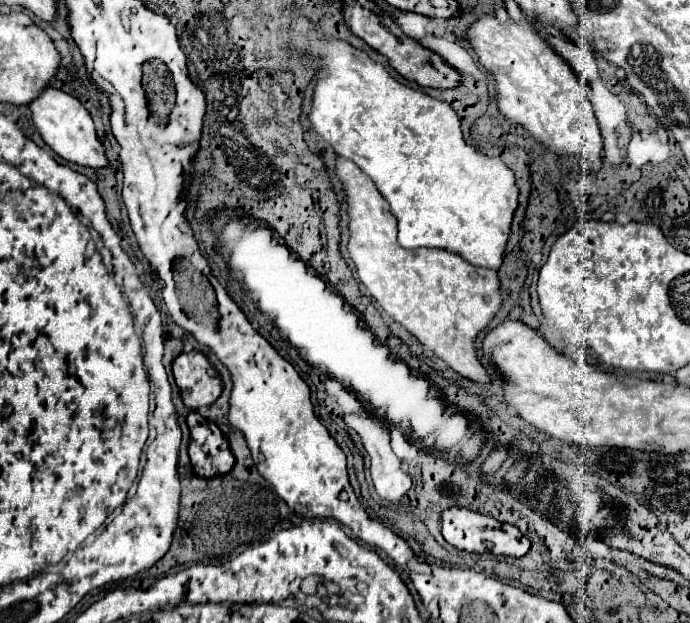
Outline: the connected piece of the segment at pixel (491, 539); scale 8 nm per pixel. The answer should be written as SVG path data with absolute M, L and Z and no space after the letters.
M446 509L442 513L442 535L444 539L462 551L468 553L494 553L494 555L508 555L508 557L524 557L530 549L530 541L518 531L518 527L510 523L500 523L492 517L468 511L468 509Z

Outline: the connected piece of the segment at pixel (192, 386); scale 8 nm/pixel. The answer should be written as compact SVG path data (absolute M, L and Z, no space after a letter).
M198 351L178 355L172 363L172 373L184 405L192 411L212 405L222 393L222 381L212 373L210 361Z

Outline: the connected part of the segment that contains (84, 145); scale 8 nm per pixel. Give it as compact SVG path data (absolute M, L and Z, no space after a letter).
M46 87L34 101L28 103L28 107L32 111L32 121L38 129L38 133L42 135L46 145L50 145L50 149L54 153L58 153L62 159L66 159L70 163L86 165L86 167L108 165L108 159L104 157L104 147L96 137L94 121L76 97L64 93L62 89Z

